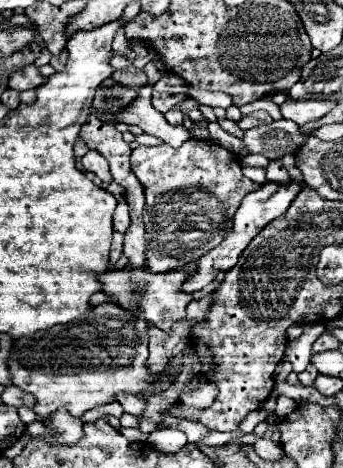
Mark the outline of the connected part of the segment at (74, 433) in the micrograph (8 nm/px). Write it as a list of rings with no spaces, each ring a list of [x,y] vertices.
[[[59,409],[49,419],[43,419],[43,425],[59,435],[55,441],[51,441],[53,445],[77,445],[83,435],[83,421],[71,417],[65,409]]]

